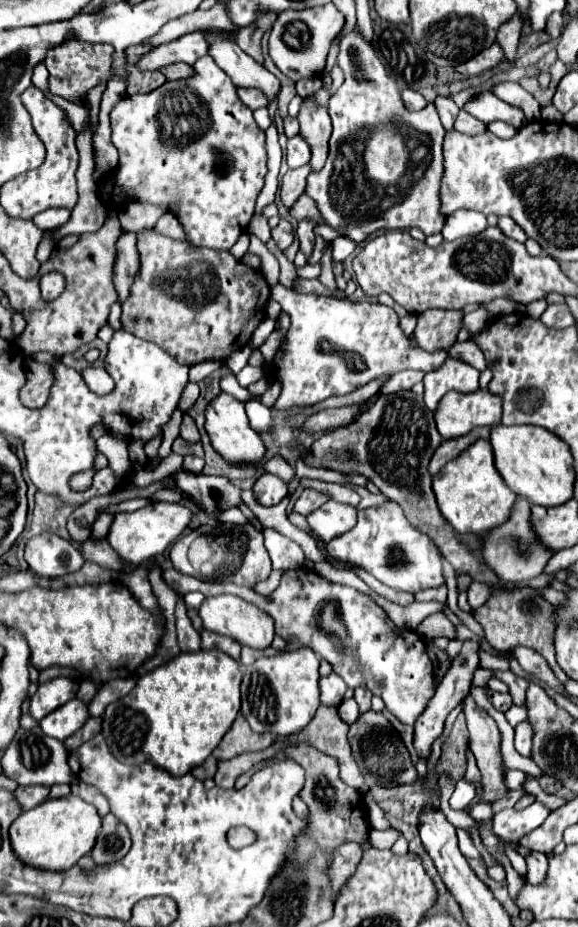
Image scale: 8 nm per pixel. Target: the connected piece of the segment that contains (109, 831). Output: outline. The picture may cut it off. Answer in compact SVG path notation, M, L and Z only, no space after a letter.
M113 814L103 818L103 828L97 836L97 844L91 850L95 864L111 864L121 860L131 848L131 836L125 824L121 824Z

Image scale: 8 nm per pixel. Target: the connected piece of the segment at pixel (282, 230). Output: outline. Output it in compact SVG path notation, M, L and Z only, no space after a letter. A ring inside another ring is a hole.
M281 220L281 222L279 222L279 226L271 230L271 236L273 236L275 244L279 246L279 250L285 250L285 248L289 248L289 246L291 246L291 242L293 242L293 236L295 236L295 234L293 234L291 224L289 224L287 220Z

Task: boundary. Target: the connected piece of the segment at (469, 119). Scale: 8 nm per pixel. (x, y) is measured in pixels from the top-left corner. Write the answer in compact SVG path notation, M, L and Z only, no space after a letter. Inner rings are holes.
M459 112L457 122L453 124L453 128L455 128L455 130L459 130L459 132L463 132L463 134L469 134L469 136L483 134L483 132L487 130L487 126L485 126L481 120L473 118L473 116L471 116L471 114L467 114L467 112Z

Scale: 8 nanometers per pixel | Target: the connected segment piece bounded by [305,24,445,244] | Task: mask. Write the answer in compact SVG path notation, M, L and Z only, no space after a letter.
M357 24L343 36L337 64L345 74L345 82L329 100L329 116L333 120L329 158L323 170L307 176L305 194L315 200L327 226L357 244L375 230L409 230L417 226L427 236L441 232L445 216L439 212L439 182L443 174L441 146L445 128L441 126L435 106L427 104L419 112L405 110L397 84L389 78L385 66L379 62L373 46L361 36Z

